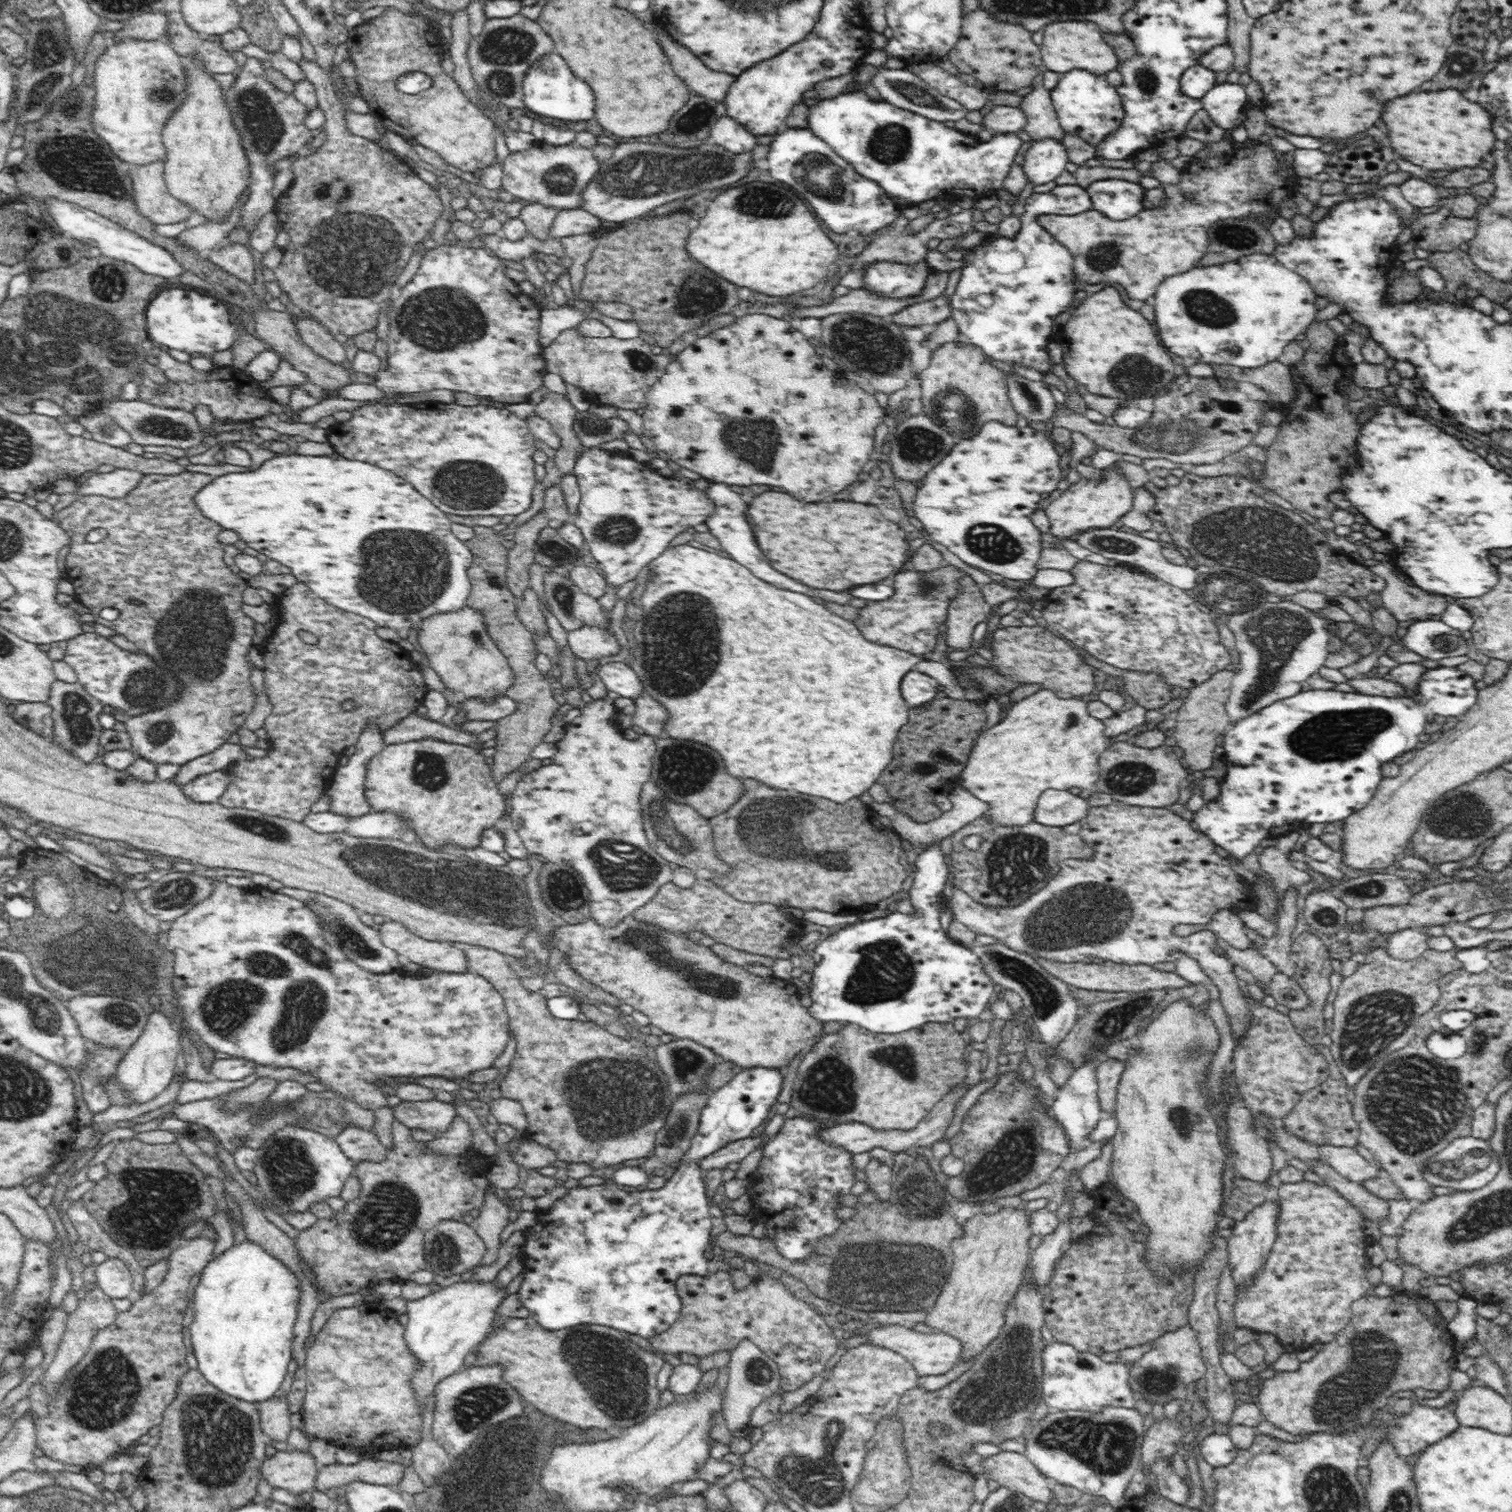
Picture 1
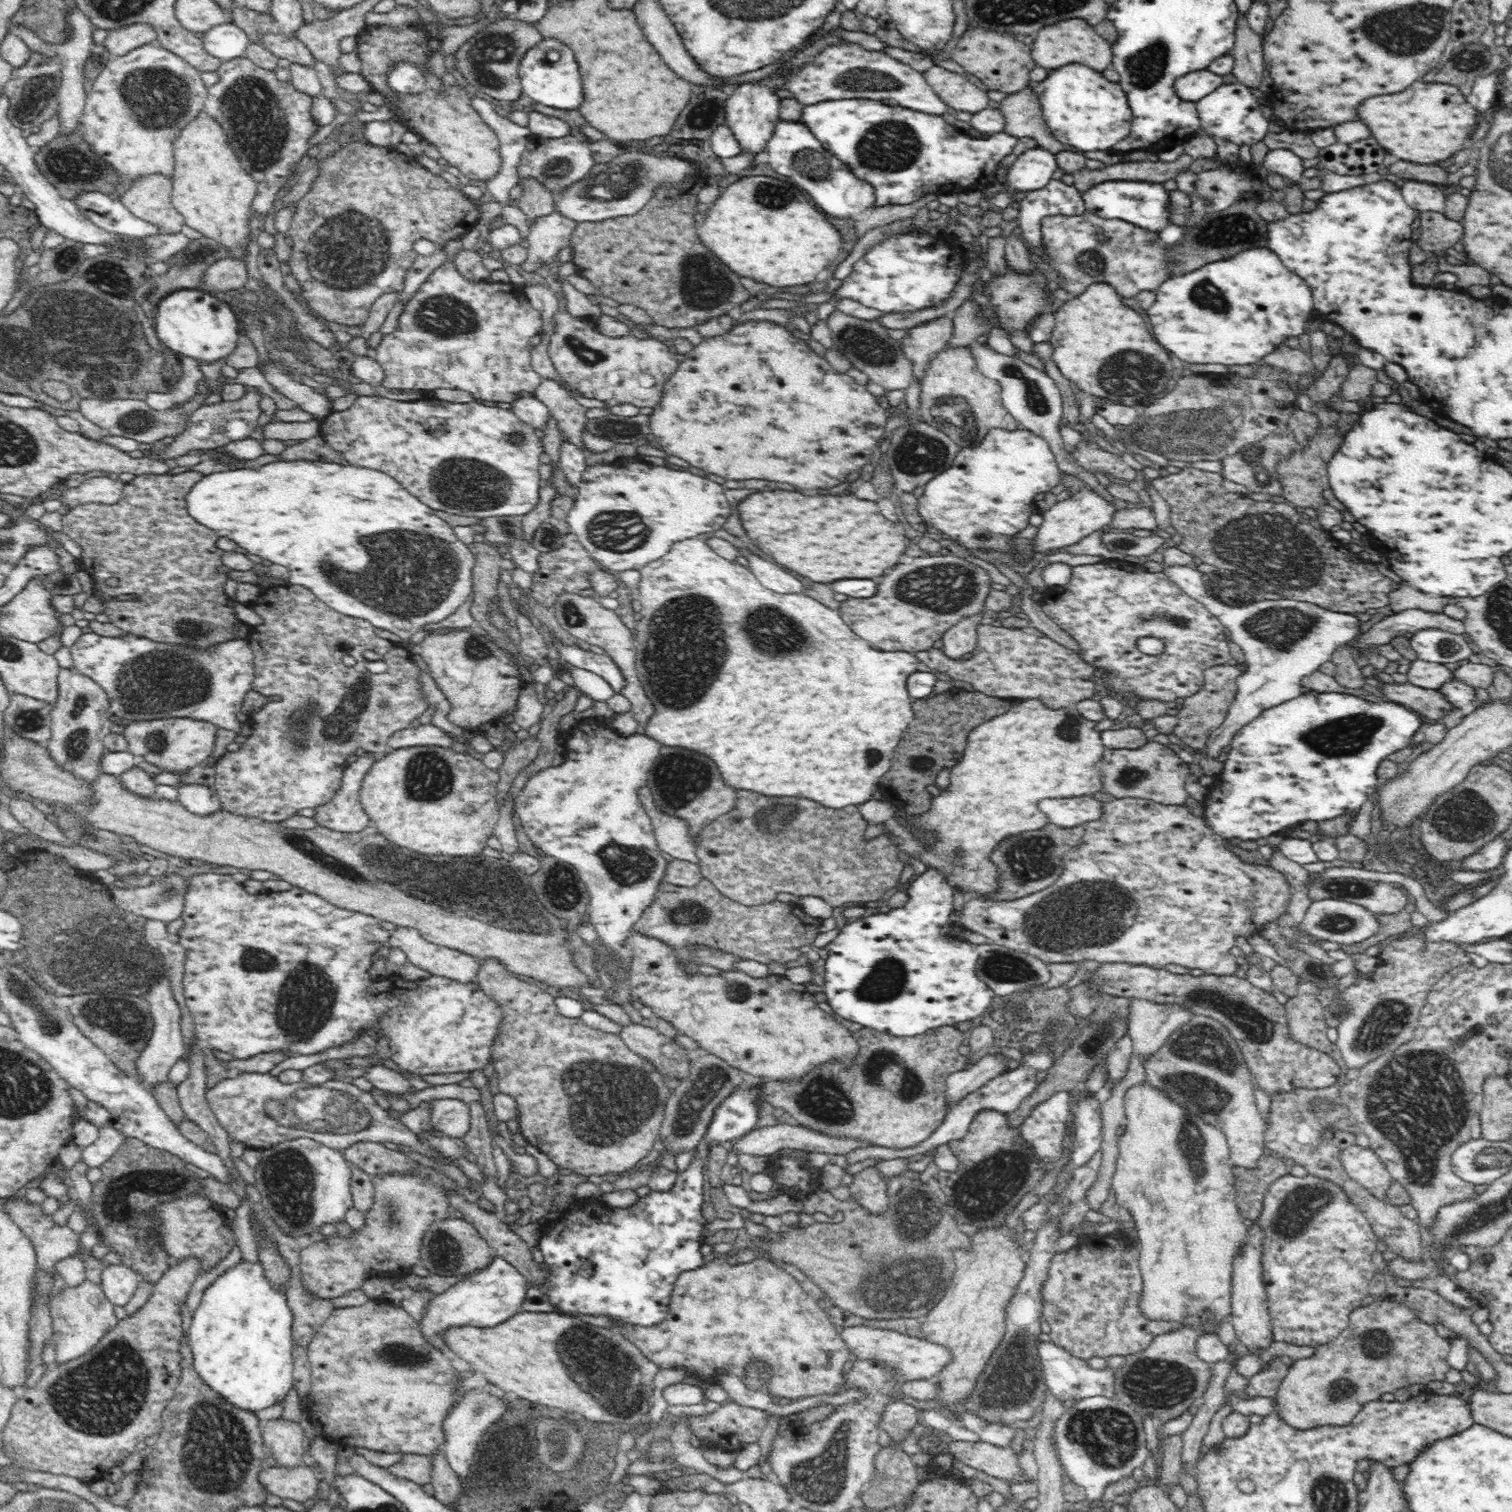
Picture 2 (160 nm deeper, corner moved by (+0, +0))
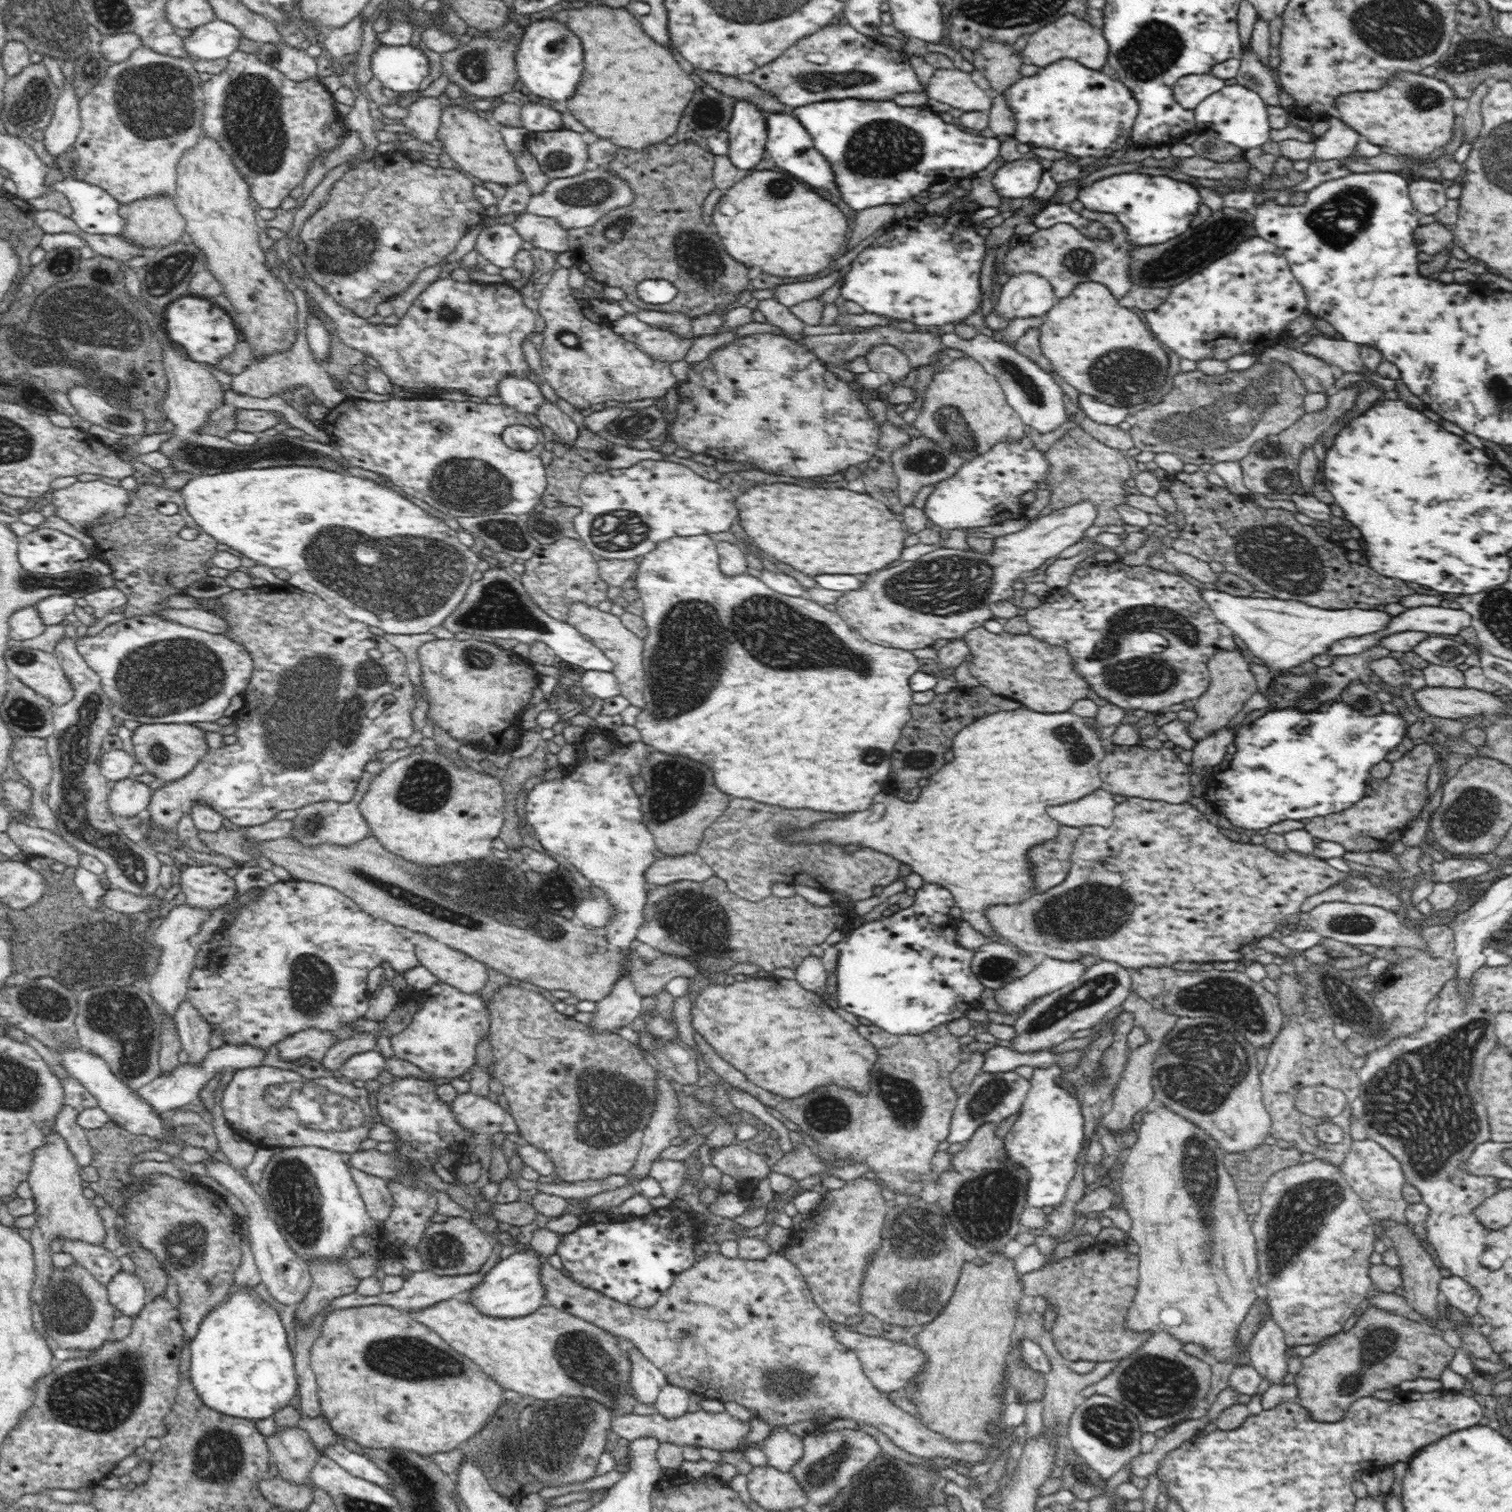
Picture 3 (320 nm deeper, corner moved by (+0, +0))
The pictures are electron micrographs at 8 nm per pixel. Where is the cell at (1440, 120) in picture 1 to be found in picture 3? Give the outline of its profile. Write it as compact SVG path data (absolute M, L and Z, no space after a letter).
M1398 71L1397 74L1374 92L1341 94L1334 101L1335 115L1368 142L1381 146L1385 151L1410 157L1434 154L1452 138L1456 118L1453 102L1457 96L1448 84L1434 76L1412 71Z

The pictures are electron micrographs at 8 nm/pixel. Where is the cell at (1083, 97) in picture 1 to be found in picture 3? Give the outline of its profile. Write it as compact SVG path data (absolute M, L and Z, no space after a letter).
M1069 58L1050 63L1034 76L1023 76L1002 93L1016 121L1016 140L1032 147L1060 150L1076 158L1110 156L1122 150L1130 140L1139 112L1130 87Z

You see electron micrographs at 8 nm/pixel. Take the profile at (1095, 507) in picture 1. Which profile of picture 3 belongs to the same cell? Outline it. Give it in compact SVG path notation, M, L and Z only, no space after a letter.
M1087 500L1066 508L1058 508L1051 514L1032 520L1023 530L994 538L992 552L989 554L980 553L975 549L938 547L912 562L902 562L896 568L878 570L870 574L868 582L864 582L860 590L846 591L846 594L835 602L836 611L848 622L849 628L858 630L866 640L879 646L913 651L917 648L926 648L942 638L952 641L963 638L970 630L982 627L984 622L994 617L991 605L1000 600L1014 598L1015 589L1012 584L1016 582L1016 578L1034 574L1034 570L1039 569L1046 560L1054 558L1072 544L1076 544L1084 532L1094 524L1097 514L1098 510Z

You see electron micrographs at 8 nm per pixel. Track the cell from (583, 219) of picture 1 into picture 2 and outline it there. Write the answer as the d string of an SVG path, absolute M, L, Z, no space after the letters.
M556 212L531 220L530 234L527 237L527 258L520 270L534 272L540 264L548 264L548 259L558 255L560 250L569 248L574 228L577 226L578 222Z

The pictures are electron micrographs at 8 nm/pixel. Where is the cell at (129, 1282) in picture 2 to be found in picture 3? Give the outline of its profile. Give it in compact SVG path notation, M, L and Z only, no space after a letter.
M120 1272L106 1284L108 1298L115 1310L120 1310L123 1315L136 1317L150 1296L145 1292L143 1280L136 1274Z

